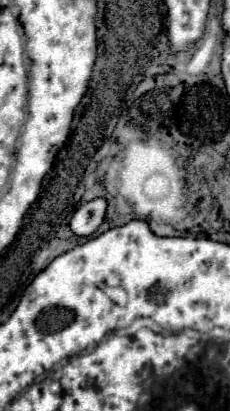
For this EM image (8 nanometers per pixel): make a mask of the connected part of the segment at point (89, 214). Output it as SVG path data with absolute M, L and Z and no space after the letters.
M92 199L84 205L80 205L70 221L70 227L72 231L78 235L78 237L88 237L92 235L104 221L104 215L106 215L106 199Z

